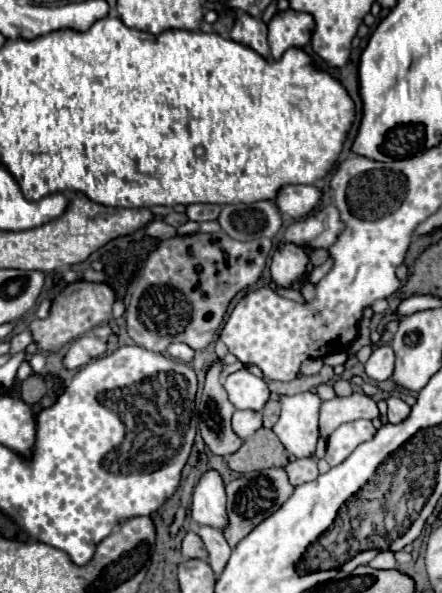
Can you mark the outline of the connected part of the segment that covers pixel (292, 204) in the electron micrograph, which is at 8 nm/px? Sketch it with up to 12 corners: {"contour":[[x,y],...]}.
{"contour":[[284,186],[276,206],[290,218],[308,216],[322,200],[316,186]]}

